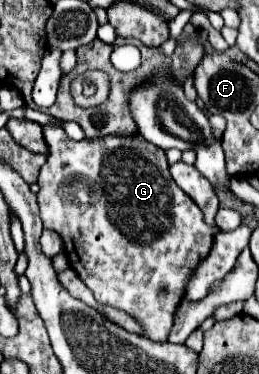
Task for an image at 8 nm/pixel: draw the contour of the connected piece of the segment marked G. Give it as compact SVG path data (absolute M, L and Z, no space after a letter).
M47 125L43 127L43 137L49 147L37 181L41 185L37 203L43 227L61 235L69 265L99 303L133 315L151 341L167 341L173 313L185 295L185 283L197 263L209 253L219 229L211 225L203 227L201 209L173 181L163 149L157 149L155 155L155 145L149 145L139 133L133 137L107 135L77 143L59 125Z

